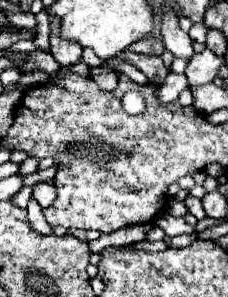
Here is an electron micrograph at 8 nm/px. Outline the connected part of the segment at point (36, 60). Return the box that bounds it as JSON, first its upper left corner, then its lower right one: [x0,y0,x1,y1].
[21,52,61,74]

